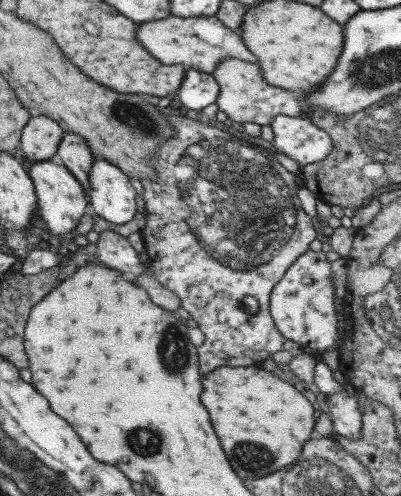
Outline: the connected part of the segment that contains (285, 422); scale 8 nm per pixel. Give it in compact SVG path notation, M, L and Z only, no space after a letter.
M224 366L208 374L204 386L208 386L204 404L212 410L216 430L220 430L232 466L240 470L242 478L270 476L302 456L304 442L314 430L314 406L294 384L260 366Z

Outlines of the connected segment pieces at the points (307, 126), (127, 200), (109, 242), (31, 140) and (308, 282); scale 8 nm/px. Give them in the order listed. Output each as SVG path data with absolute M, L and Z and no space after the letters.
M284 114L276 117L271 127L275 132L273 144L278 152L285 152L300 164L325 160L332 150L330 135L307 118Z
M97 157L91 172L90 201L93 210L117 226L138 214L138 190L116 163Z
M112 230L100 234L96 242L97 256L101 264L121 272L132 272L131 276L142 275L146 267L140 260L140 253L134 248L129 237Z
M38 116L24 132L23 152L37 162L57 159L67 133L54 118Z
M308 249L304 256L298 258L298 261L290 268L288 274L276 285L272 297L272 314L285 334L288 340L296 341L303 347L304 353L326 351L330 346L338 346L343 339L342 327L338 324L336 318L335 294L333 282L331 279L331 263L328 262L323 251L314 252Z

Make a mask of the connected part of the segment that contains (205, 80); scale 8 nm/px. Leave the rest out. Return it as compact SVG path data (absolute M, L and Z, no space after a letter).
M189 69L186 73L187 78L179 90L181 102L190 106L190 110L199 112L217 104L222 94L222 85L216 76L198 69Z

